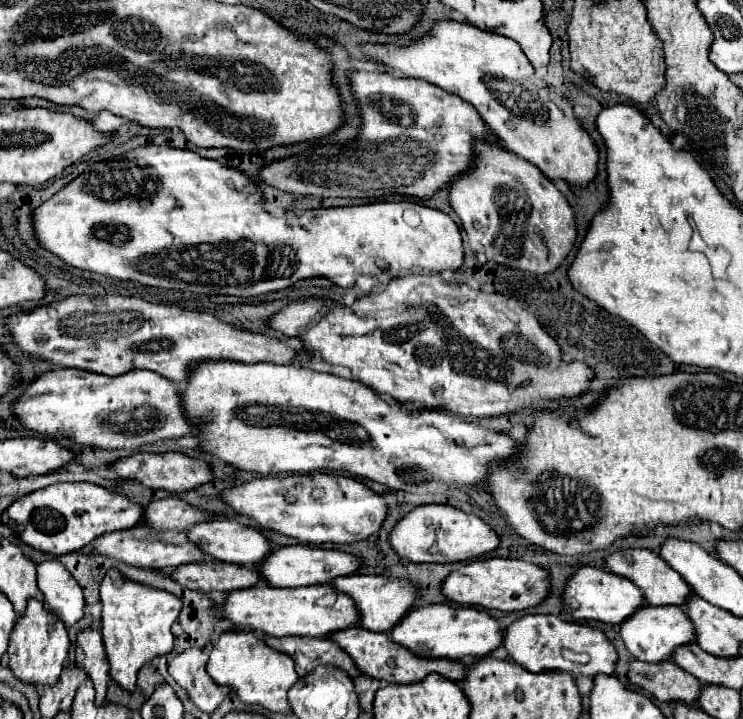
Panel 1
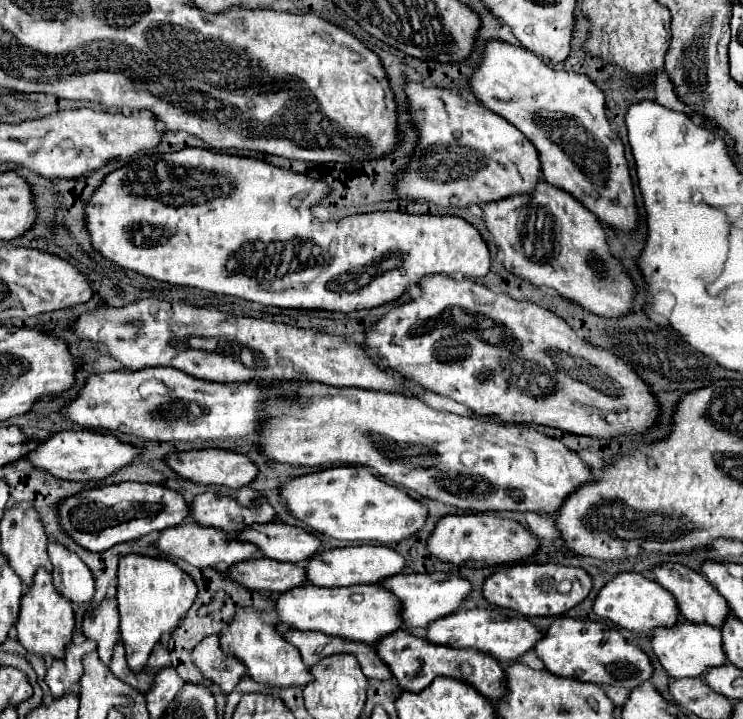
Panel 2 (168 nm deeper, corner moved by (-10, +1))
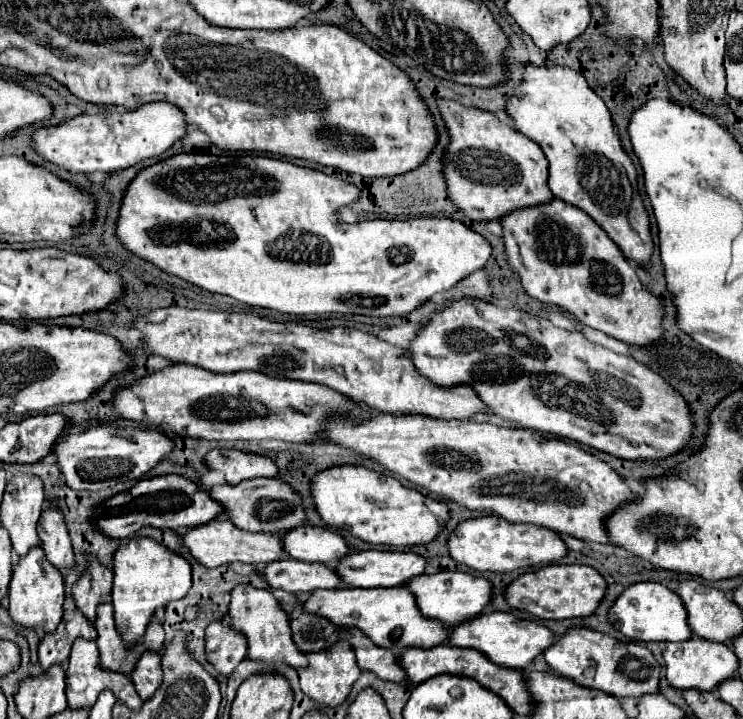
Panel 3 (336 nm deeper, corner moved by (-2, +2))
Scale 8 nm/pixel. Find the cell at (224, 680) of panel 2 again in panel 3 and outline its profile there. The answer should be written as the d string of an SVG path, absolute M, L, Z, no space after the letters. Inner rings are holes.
M226 620L212 622L206 628L206 656L218 672L228 676L246 658L246 636L234 632Z

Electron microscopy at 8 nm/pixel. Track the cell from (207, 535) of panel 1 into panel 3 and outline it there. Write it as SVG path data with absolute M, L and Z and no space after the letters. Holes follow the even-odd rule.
M300 526L282 536L284 550L294 560L336 564L342 556L352 554L352 546L344 536L320 526Z

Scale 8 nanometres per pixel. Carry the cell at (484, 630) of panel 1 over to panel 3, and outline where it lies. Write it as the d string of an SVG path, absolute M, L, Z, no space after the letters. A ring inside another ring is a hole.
M492 612L492 614L482 614L474 620L468 620L466 624L450 628L448 644L460 646L460 648L474 648L498 666L524 670L526 666L532 664L532 660L538 654L542 654L546 648L554 644L554 634L544 624L518 618L512 612Z

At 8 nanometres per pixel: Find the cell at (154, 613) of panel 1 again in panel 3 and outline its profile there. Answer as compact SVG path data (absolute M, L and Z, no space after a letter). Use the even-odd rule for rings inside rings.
M136 536L128 544L120 546L114 554L114 586L112 604L116 616L116 628L126 644L140 640L146 626L156 612L156 608L166 606L172 600L186 596L192 584L192 568L186 558L168 550L164 544L148 538Z

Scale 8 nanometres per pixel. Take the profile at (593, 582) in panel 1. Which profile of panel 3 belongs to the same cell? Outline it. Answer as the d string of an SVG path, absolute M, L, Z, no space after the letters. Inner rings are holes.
M640 582L628 586L610 608L610 622L626 638L638 642L682 642L694 636L688 626L688 614L682 598L670 588L654 582Z

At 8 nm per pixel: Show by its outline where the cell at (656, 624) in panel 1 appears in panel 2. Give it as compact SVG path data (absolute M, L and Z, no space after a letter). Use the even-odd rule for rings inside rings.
M678 621L678 625L674 625L672 629L654 629L650 645L666 673L674 679L700 677L708 667L726 663L720 629L712 625L694 625L690 621Z

